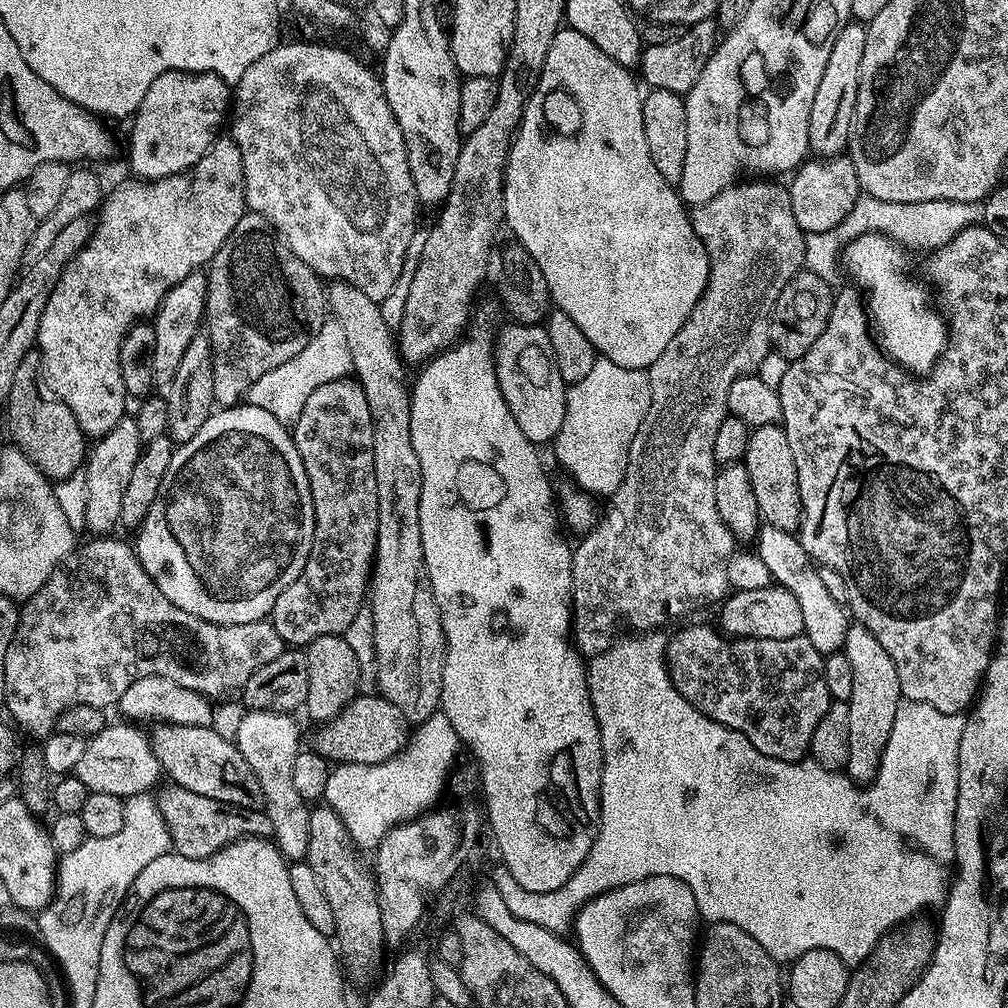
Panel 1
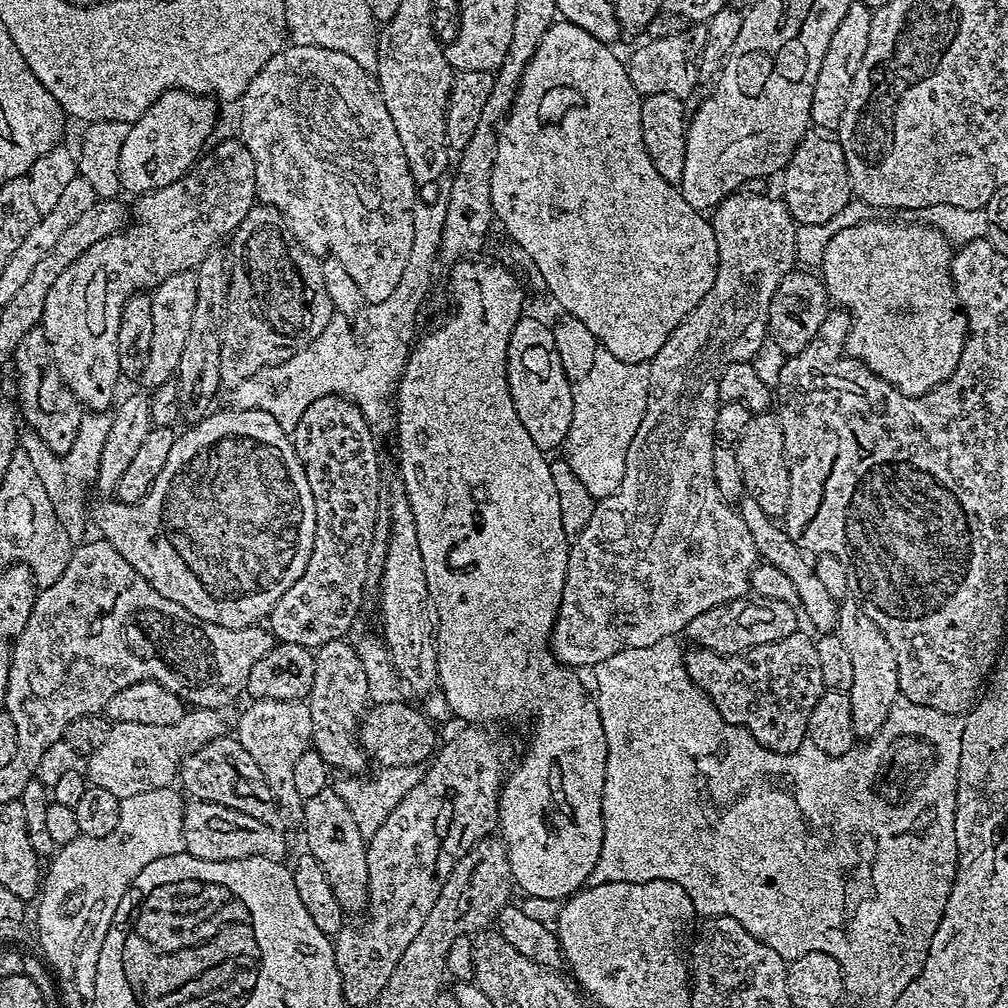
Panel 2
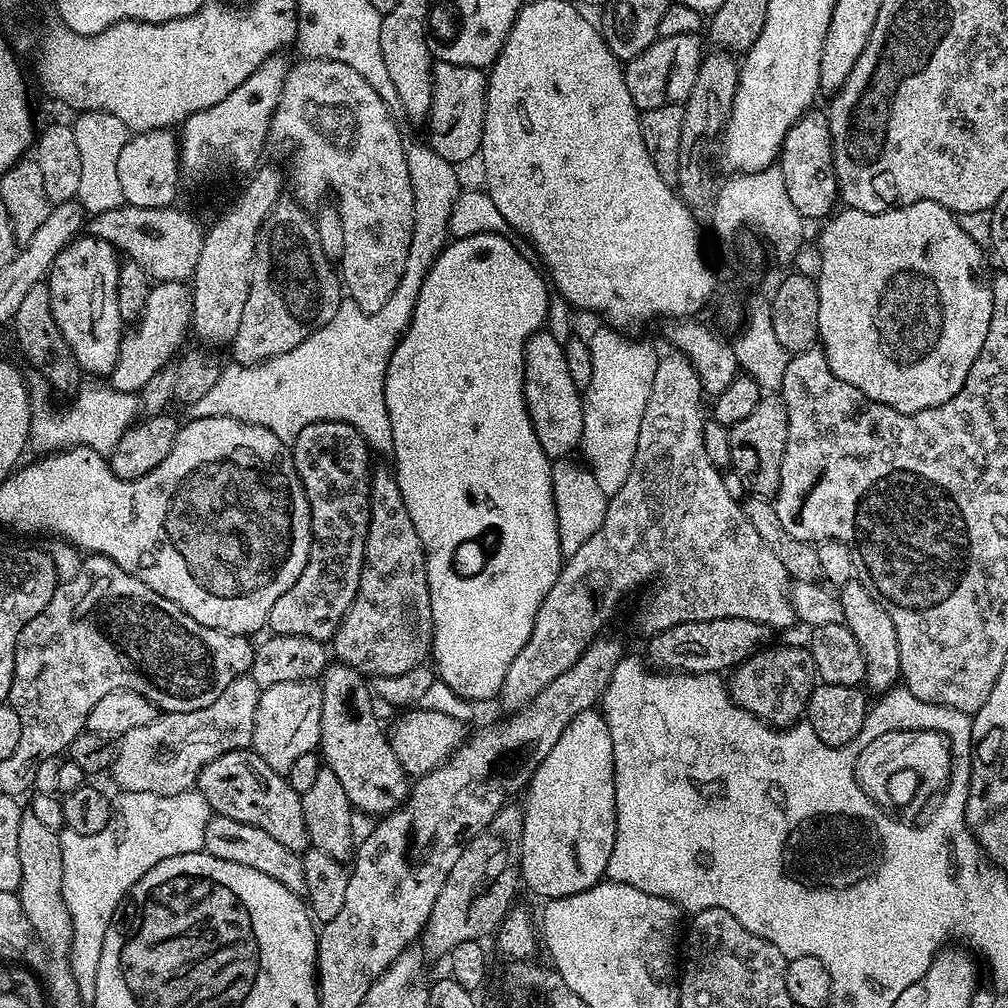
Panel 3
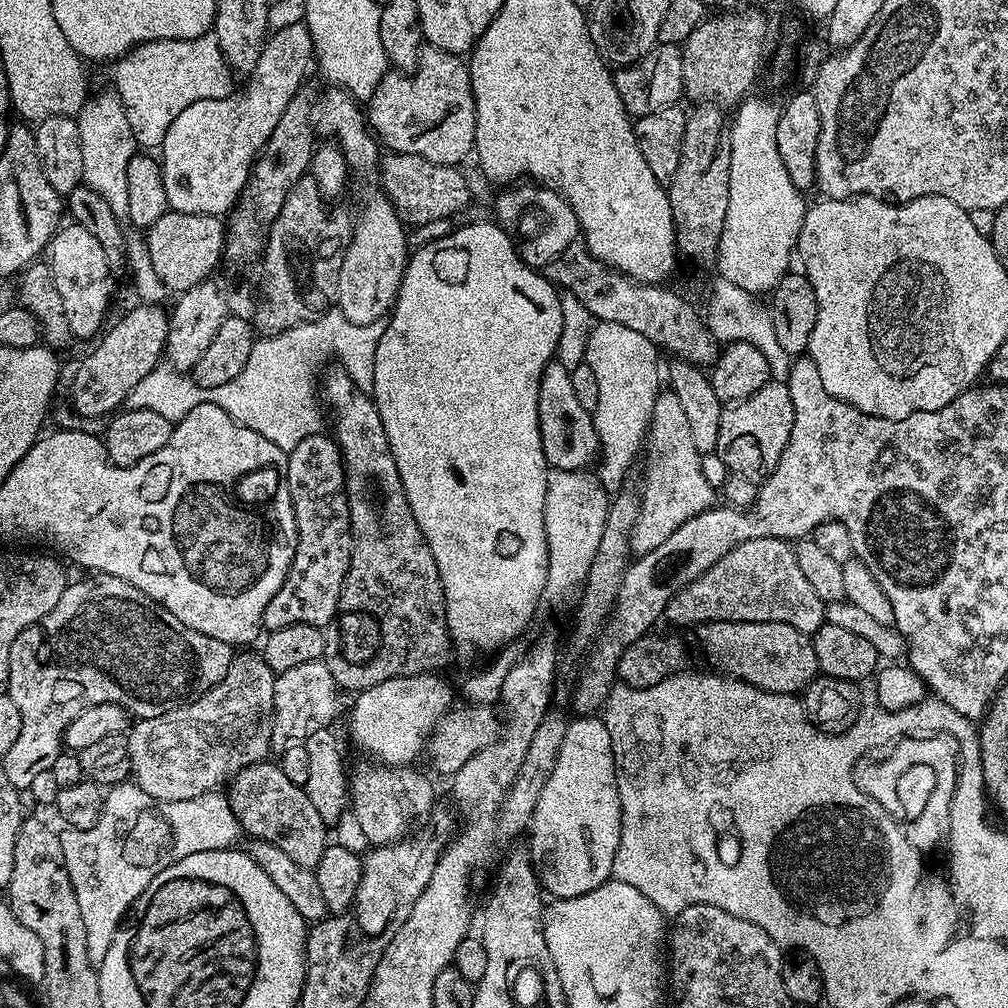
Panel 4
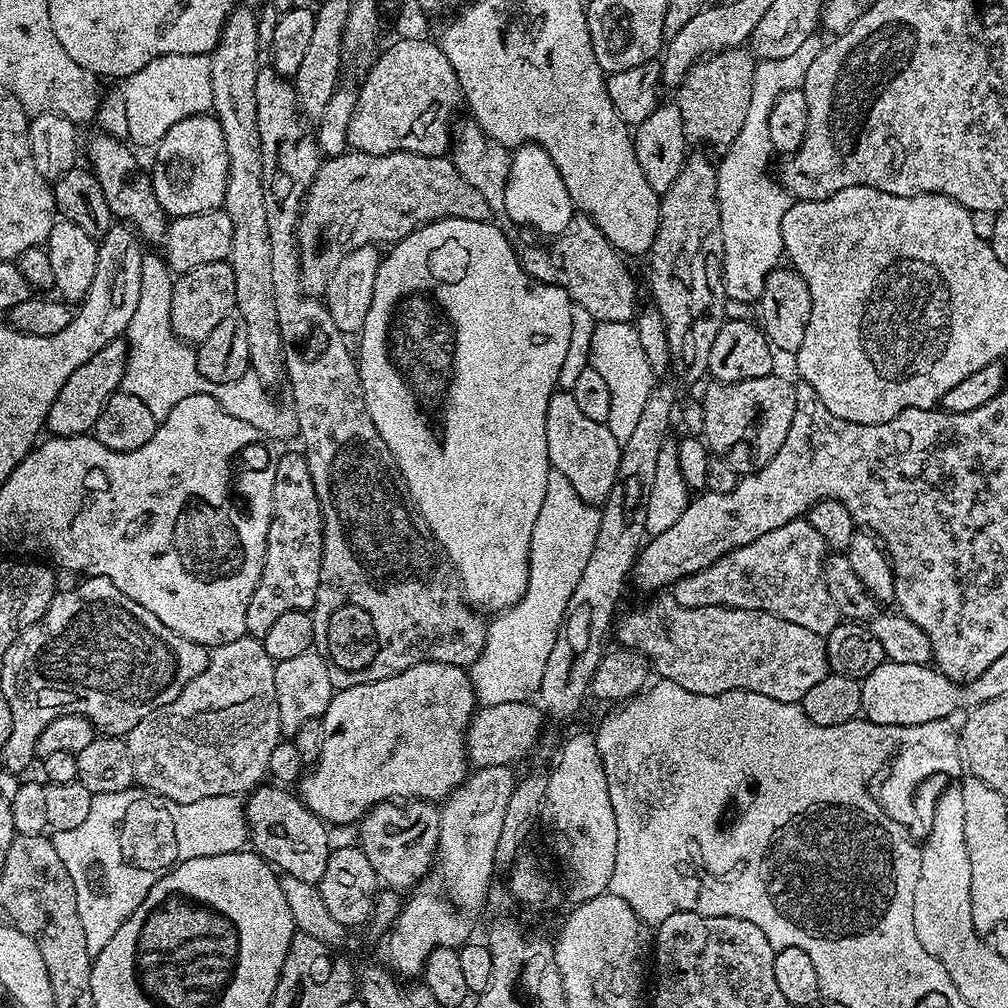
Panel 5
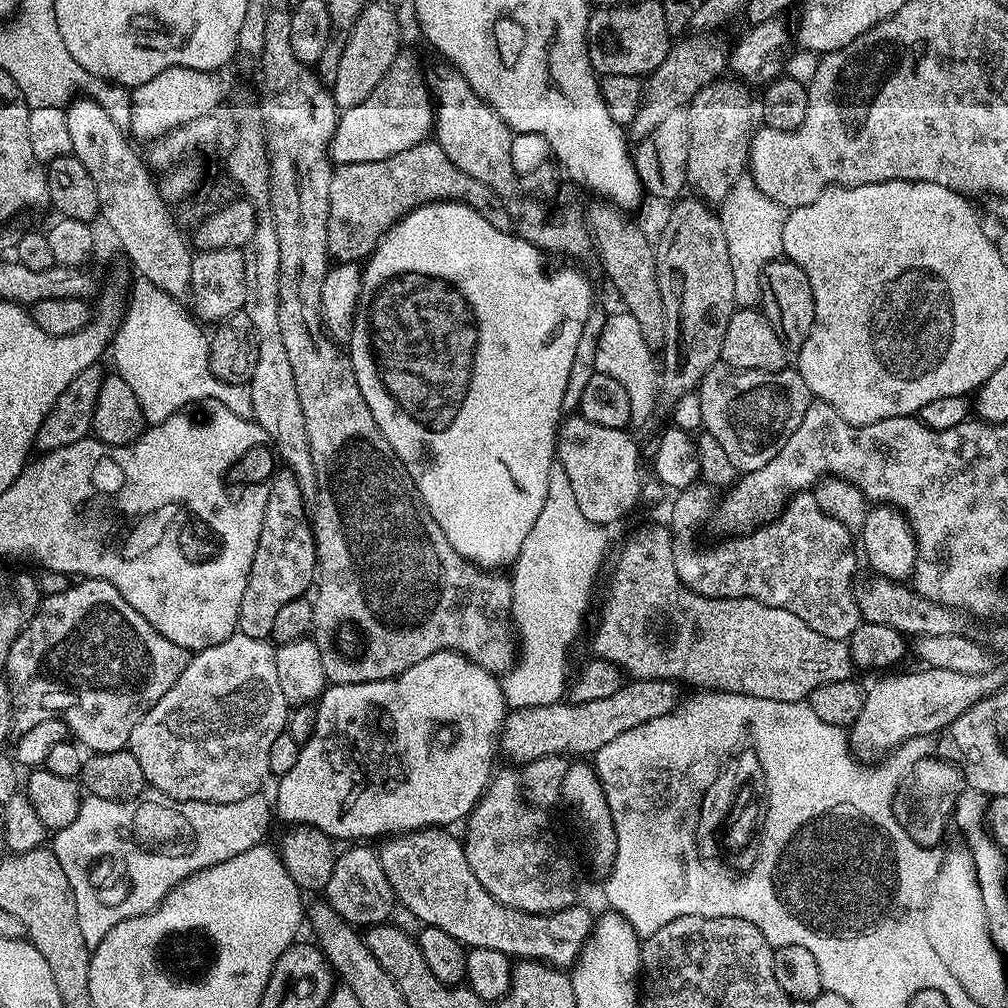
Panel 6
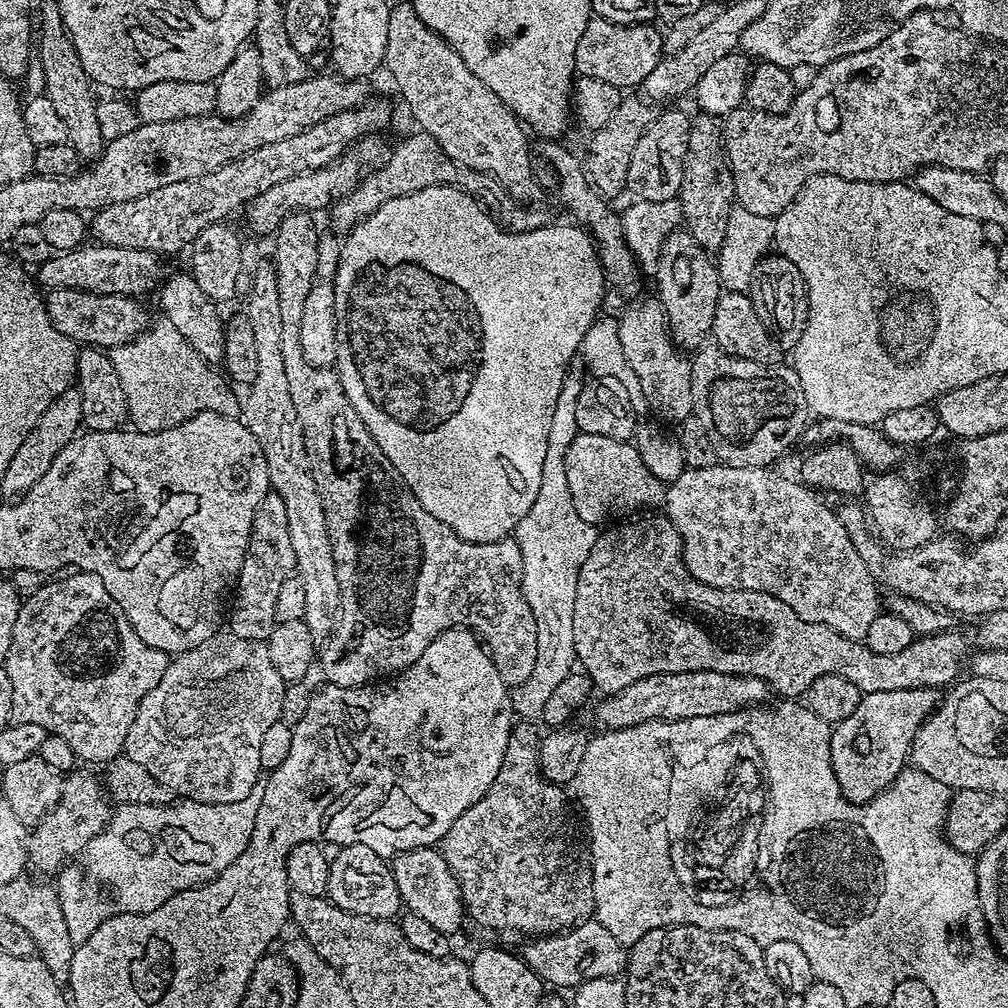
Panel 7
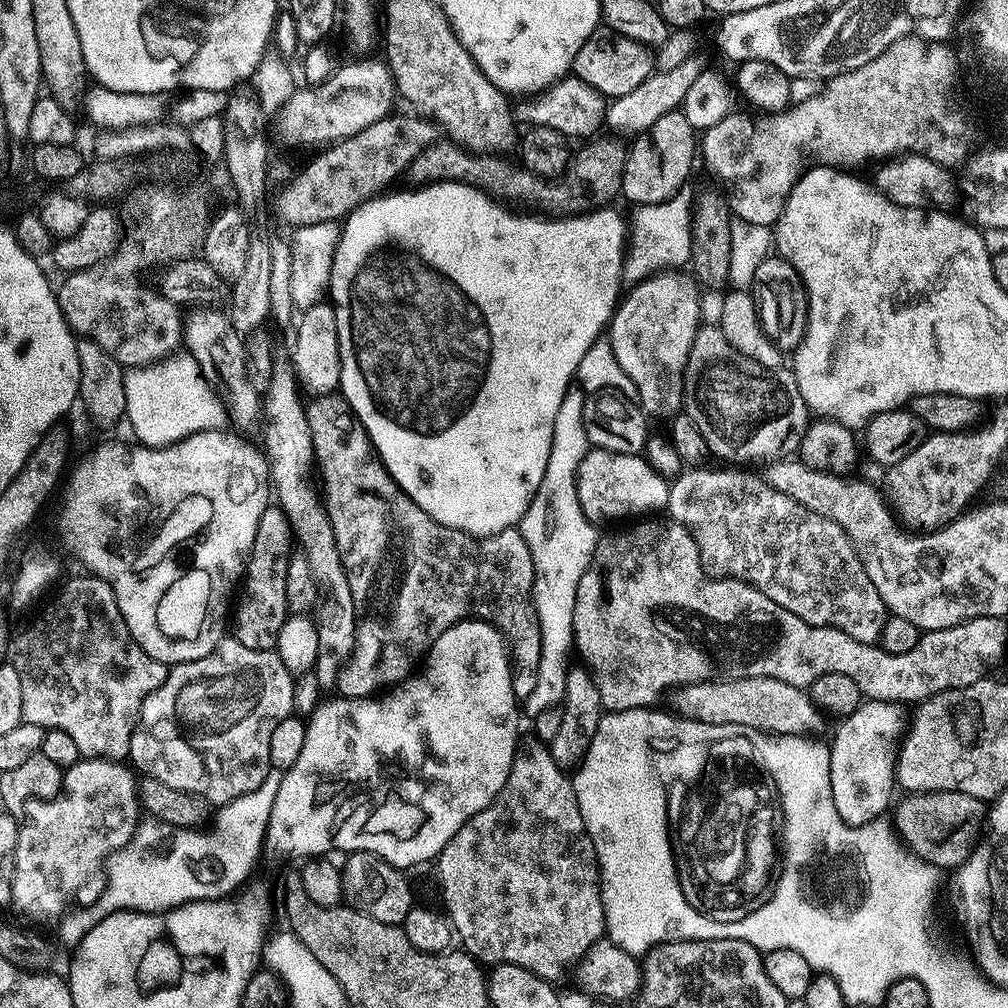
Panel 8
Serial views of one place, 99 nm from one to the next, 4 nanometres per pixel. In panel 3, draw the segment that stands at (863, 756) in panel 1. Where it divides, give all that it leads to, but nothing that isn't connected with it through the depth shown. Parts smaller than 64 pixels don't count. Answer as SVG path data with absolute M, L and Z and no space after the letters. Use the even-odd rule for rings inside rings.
M854 578L850 582L839 585L838 597L844 608L844 621L850 634L858 640L858 646L862 650L862 658L866 666L864 675L867 687L873 688L876 694L883 694L889 688L897 687L901 679L900 655L898 654L898 634L894 630L894 622L890 622L890 614L868 593L865 584Z

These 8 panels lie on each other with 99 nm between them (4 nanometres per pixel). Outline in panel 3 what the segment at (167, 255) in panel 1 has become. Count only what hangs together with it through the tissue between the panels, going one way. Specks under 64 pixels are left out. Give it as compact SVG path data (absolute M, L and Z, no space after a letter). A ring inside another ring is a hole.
M81 234L62 250L62 254L58 254L58 258L52 264L51 272L46 277L50 290L50 306L54 310L54 322L58 322L62 338L66 338L74 358L85 373L93 372L96 376L107 377L118 362L122 339L122 321L118 310L118 274L121 263L121 257L111 244Z

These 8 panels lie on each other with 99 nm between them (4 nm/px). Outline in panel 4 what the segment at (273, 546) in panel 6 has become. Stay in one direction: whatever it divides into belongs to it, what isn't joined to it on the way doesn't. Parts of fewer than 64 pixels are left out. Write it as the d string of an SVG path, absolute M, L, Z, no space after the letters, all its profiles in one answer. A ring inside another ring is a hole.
M317 434L302 438L294 450L287 453L288 469L284 482L290 490L293 522L296 524L296 549L292 554L292 565L274 598L266 606L260 619L268 632L282 630L282 626L309 624L324 628L337 619L338 598L350 566L352 553L352 523L348 517L348 498L344 491L344 454L340 445L328 434Z

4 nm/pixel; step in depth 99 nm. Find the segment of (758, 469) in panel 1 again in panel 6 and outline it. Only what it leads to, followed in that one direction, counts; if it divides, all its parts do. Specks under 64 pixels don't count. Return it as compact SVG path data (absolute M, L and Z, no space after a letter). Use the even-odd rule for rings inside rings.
M717 362L700 380L700 419L703 431L718 438L722 450L741 473L747 474L766 466L774 454L798 430L802 414L806 414L810 393L799 371L785 366L780 372L738 370Z

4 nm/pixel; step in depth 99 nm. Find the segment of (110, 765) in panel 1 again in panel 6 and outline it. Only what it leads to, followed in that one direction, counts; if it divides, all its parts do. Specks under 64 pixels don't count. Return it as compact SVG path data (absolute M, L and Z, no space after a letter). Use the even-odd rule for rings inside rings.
M237 634L218 646L199 649L189 659L174 686L134 726L127 747L138 758L145 781L153 784L161 797L169 796L172 802L238 802L257 795L264 779L269 779L270 745L274 738L285 735L289 711L288 699L278 686L276 648L268 640Z

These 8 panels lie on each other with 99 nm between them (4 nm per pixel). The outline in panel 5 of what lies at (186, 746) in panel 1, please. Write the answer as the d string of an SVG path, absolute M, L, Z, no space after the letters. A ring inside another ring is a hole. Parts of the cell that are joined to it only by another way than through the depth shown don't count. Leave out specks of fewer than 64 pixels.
M264 782L252 789L246 800L250 844L273 868L283 875L302 878L319 885L326 874L329 825L316 816L295 791L275 782Z

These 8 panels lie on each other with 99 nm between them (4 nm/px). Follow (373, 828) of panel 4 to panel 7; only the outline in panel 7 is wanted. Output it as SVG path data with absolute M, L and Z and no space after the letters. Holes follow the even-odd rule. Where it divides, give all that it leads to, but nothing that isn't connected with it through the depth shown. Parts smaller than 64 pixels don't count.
M435 847L401 851L391 861L391 865L394 882L398 882L401 905L407 911L418 914L418 918L431 922L437 930L449 934L455 934L463 926L466 921L464 895L456 880L456 873L452 872L443 851ZM589 918L566 932L558 932L551 936L537 936L529 939L527 943L528 945L522 949L524 961L540 975L545 985L552 987L553 984L556 987L553 989L556 990L564 990L560 988L575 990L588 980L611 980L619 977L628 966L628 952L625 945L620 944L618 938L614 938L614 934L610 934L610 930L606 930L606 926L602 926L595 918Z

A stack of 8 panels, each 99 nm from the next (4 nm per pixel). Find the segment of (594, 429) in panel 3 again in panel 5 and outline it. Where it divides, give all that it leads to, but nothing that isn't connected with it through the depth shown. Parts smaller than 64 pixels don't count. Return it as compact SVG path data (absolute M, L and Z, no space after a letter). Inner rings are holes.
M599 322L590 338L589 365L598 370L598 375L606 381L610 390L610 418L608 429L610 434L622 446L626 438L634 431L642 409L646 406L646 398L650 398L654 387L654 377L650 362L642 350L641 339L635 323L632 322Z

